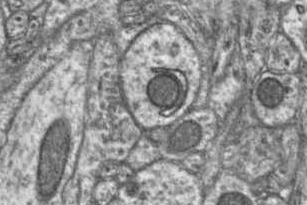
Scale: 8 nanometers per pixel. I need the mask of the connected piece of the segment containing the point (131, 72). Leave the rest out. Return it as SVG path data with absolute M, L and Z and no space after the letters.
M170 22L151 25L141 32L120 62L120 86L125 104L143 130L168 127L187 113L197 97L201 77L198 52Z

